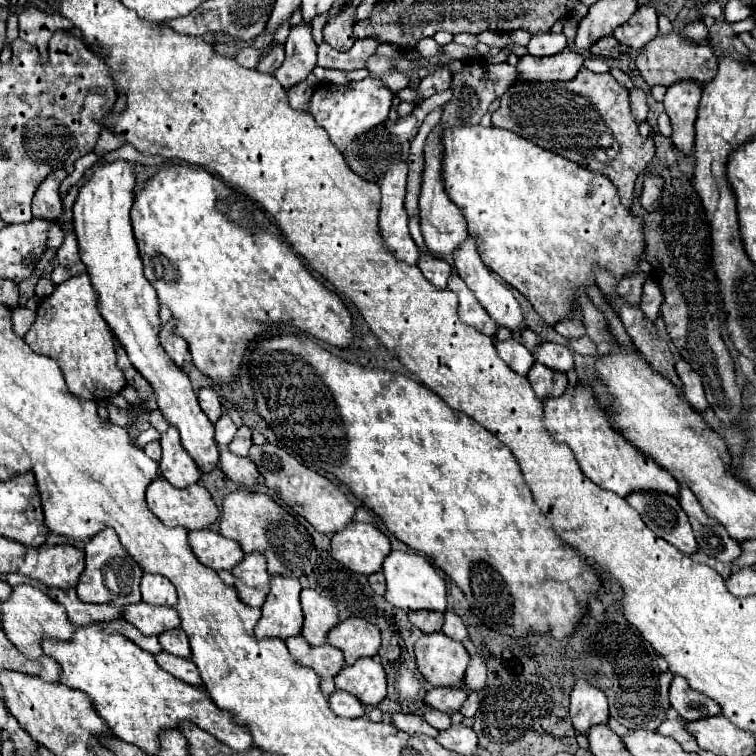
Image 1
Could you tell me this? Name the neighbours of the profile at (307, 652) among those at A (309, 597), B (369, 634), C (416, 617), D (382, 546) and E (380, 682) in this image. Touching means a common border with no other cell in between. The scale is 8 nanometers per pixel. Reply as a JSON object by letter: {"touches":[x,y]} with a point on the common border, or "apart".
{"A":{"touches":[310,643]},"B":{"touches":[339,649]},"C":"apart","D":"apart","E":{"touches":[336,675]}}

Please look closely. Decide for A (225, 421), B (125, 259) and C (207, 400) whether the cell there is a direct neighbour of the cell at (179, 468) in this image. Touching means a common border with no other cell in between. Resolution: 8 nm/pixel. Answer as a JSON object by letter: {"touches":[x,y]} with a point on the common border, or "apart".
{"A":"apart","B":{"touches":[185,448]},"C":"apart"}

